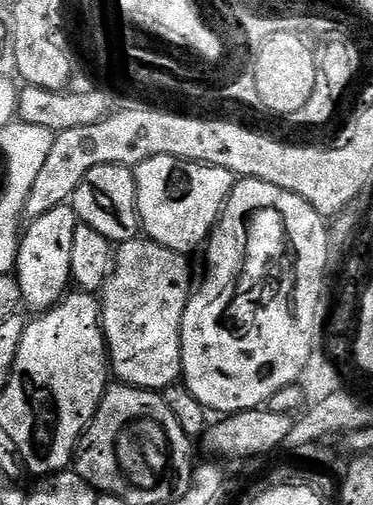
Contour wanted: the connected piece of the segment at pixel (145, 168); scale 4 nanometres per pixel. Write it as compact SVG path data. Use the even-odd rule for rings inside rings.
M156 155L138 163L133 171L137 190L137 215L141 219L144 234L159 245L172 251L190 253L204 244L217 226L217 218L225 208L227 197L233 192L235 177L222 167L209 167L206 163L189 163L186 159L176 159L170 155Z

